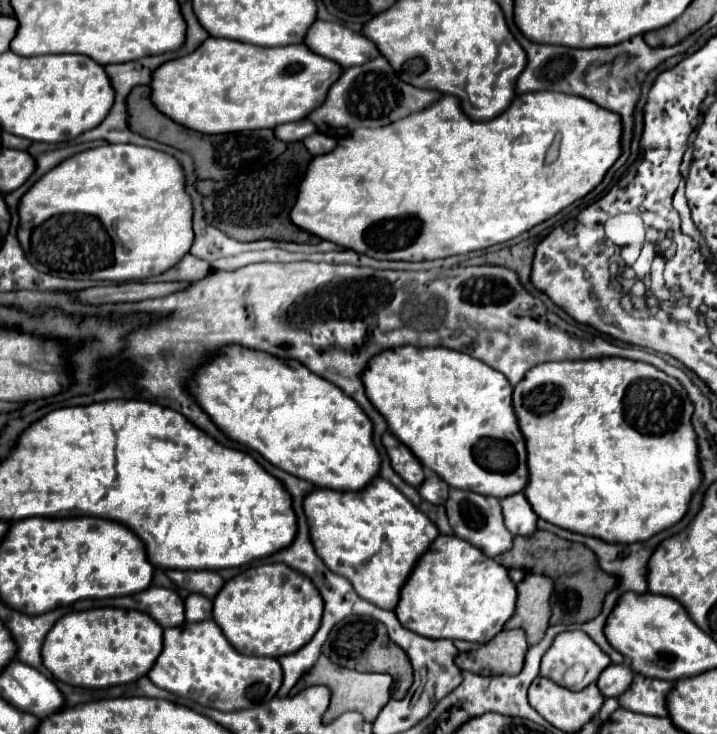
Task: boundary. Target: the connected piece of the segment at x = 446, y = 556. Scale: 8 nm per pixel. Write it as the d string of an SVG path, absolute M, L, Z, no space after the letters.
M439 534L419 556L413 572L405 580L395 614L405 628L425 638L485 644L485 640L491 640L503 630L505 620L513 614L513 596L517 596L515 584L501 564L455 534Z

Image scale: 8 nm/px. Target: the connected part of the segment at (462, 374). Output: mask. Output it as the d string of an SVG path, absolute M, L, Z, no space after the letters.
M395 346L373 356L361 372L361 380L367 398L385 418L389 430L421 460L425 468L439 474L449 486L495 498L523 492L529 478L527 450L511 404L513 386L501 372L451 348Z

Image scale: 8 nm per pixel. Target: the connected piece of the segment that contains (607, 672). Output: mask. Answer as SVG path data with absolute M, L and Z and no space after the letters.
M609 664L597 678L597 688L605 698L617 698L633 680L633 670L625 664Z

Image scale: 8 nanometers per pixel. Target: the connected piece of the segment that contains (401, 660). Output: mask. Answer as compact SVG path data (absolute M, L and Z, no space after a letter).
M349 616L339 624L335 624L327 642L323 644L323 654L331 662L351 670L361 670L361 672L389 670L389 674L395 680L391 686L391 698L405 698L413 682L413 670L407 654L395 642L391 642L391 638L387 636L387 628L371 616Z

